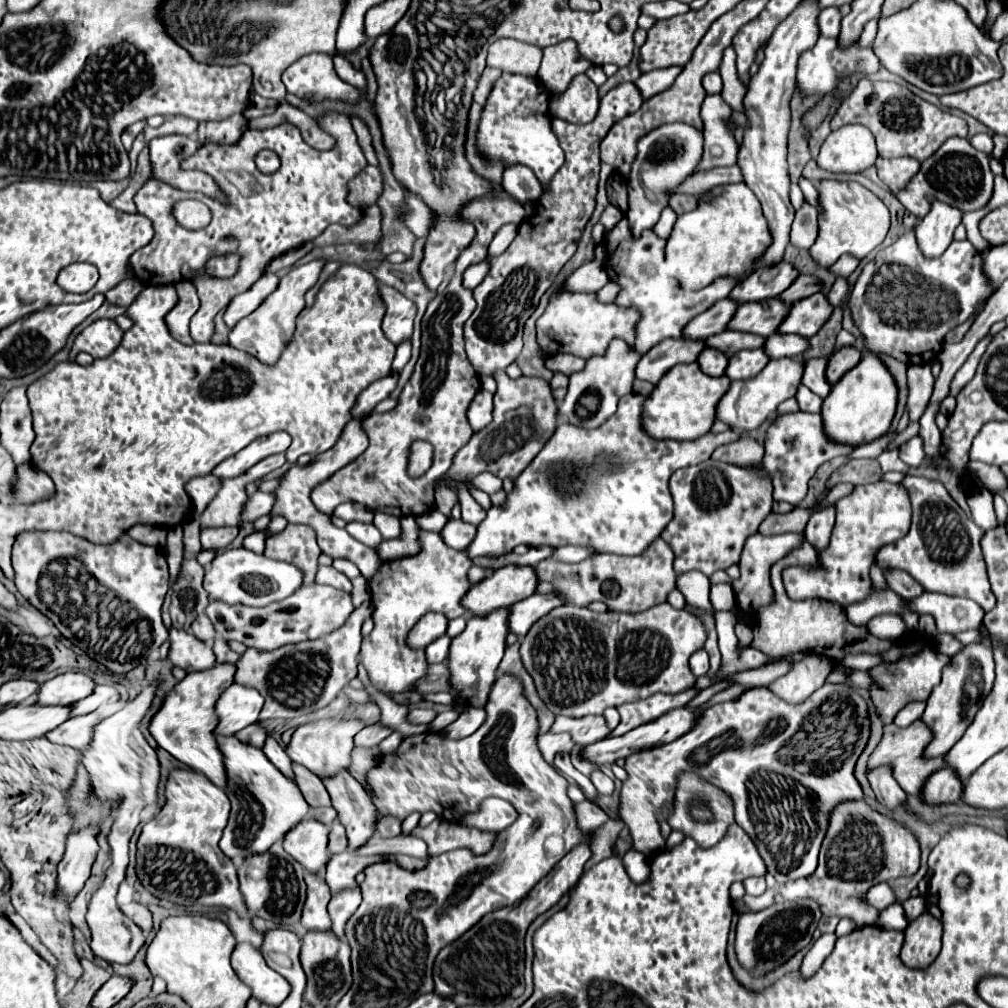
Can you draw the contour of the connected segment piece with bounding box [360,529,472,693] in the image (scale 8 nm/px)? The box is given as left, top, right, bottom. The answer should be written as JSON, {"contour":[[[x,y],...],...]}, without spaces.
{"contour":[[[420,529],[420,553],[410,557],[400,557],[384,561],[378,571],[368,579],[370,595],[374,605],[374,629],[368,637],[362,639],[360,663],[366,667],[370,683],[382,691],[408,691],[412,683],[426,675],[426,657],[424,651],[406,647],[408,631],[418,623],[426,613],[440,612],[449,620],[463,616],[466,609],[460,605],[460,599],[470,589],[466,573],[472,565],[466,551],[454,551],[446,547],[440,533]]]}

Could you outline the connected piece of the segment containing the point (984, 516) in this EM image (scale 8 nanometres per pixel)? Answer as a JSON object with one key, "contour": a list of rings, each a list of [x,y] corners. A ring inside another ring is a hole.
{"contour":[[[980,487],[970,499],[968,499],[968,505],[970,505],[970,511],[972,511],[972,519],[974,523],[988,531],[992,527],[998,525],[996,521],[996,515],[994,515],[994,507],[992,507],[992,493],[984,487]]]}

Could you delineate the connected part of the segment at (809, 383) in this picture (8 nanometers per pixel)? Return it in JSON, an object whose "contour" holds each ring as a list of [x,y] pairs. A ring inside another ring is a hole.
{"contour":[[[813,358],[804,361],[804,375],[802,375],[802,383],[814,391],[816,395],[820,395],[822,399],[830,393],[830,385],[826,383],[824,377],[824,369],[826,369],[827,358]]]}

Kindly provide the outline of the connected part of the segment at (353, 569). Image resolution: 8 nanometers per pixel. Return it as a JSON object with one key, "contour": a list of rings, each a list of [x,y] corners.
{"contour":[[[334,559],[334,567],[336,567],[340,573],[344,573],[346,577],[350,577],[350,579],[360,577],[360,569],[358,569],[352,561],[348,561],[348,559]]]}

